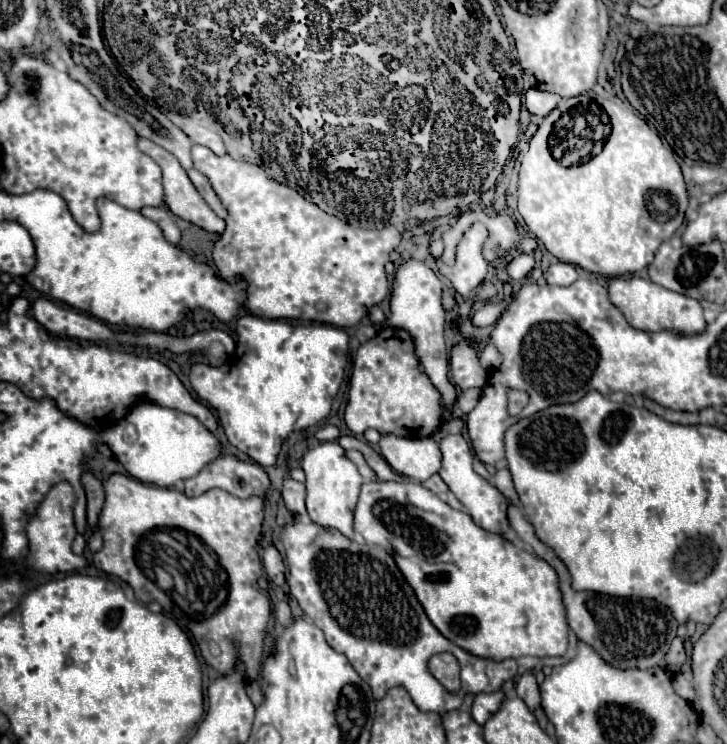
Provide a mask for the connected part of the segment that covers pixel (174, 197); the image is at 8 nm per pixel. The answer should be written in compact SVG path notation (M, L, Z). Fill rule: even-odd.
M139 142L139 150L149 154L163 170L163 188L165 188L165 204L169 210L197 226L201 226L207 232L217 232L221 234L225 230L225 222L203 202L195 186L191 186L191 180L187 178L187 172L175 160L169 152L165 150L149 150L149 144Z

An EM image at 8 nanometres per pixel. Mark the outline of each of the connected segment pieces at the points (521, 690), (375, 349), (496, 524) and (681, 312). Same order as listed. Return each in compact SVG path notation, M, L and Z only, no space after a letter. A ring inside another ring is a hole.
M525 672L525 674L519 678L519 682L517 682L517 686L515 686L515 692L517 692L517 696L519 696L531 710L535 710L535 708L539 706L539 686L537 686L535 676L533 676L531 672Z
M381 328L377 336L361 344L355 354L349 402L345 408L347 428L353 434L363 434L367 428L375 428L379 434L427 438L439 428L439 422L443 422L439 392L419 370L413 338L401 328Z
M451 434L447 438L443 438L443 442L439 442L441 454L443 454L443 466L439 470L439 476L443 478L443 482L449 486L449 490L459 498L459 502L467 508L469 516L473 518L473 522L493 534L505 534L511 526L509 526L509 518L507 518L507 500L505 496L483 476L479 476L473 470L473 452L471 446L467 444L467 440L461 434Z
M613 278L607 286L611 302L623 312L627 322L645 332L661 332L661 330L673 330L681 336L699 336L705 332L707 322L703 316L703 308L695 298L687 298L685 294L671 292L647 278Z

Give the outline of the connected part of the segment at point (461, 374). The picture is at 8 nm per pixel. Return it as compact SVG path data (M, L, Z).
M461 342L461 344L453 346L451 372L453 372L453 384L461 390L483 386L483 376L487 380L487 372L479 366L475 348L469 346L469 342Z

